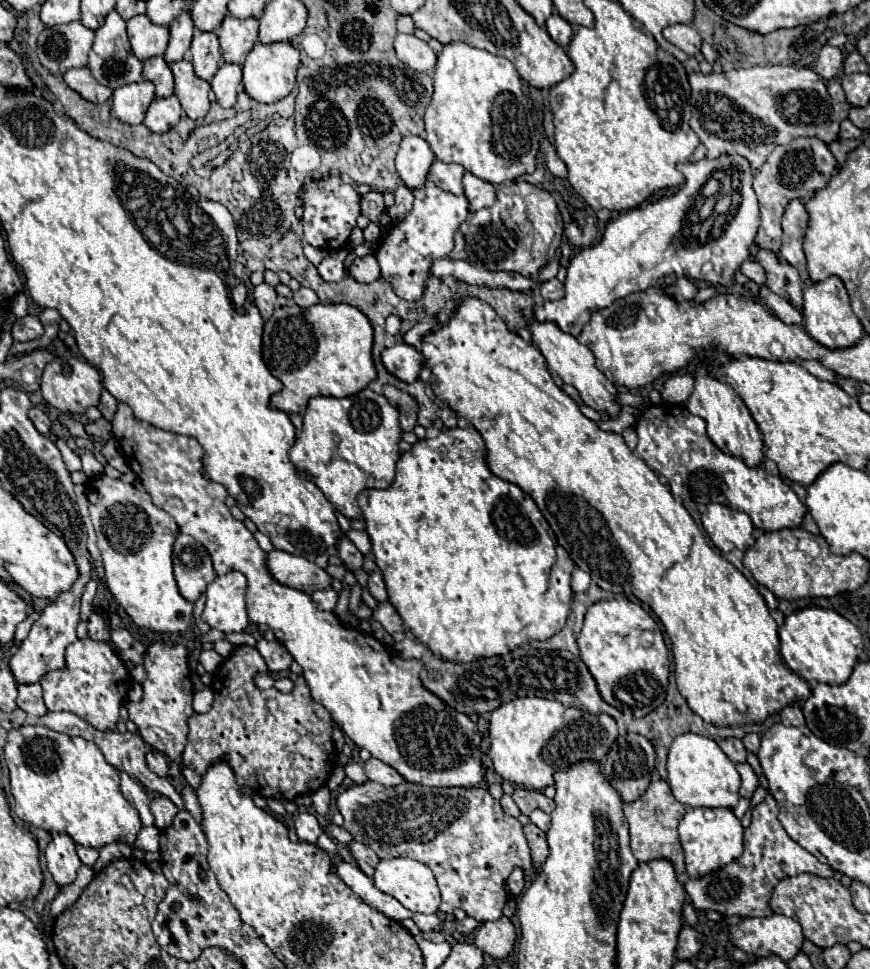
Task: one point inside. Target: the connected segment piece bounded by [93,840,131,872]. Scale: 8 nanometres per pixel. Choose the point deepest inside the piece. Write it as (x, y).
(119, 849)

